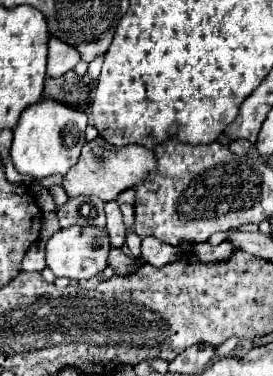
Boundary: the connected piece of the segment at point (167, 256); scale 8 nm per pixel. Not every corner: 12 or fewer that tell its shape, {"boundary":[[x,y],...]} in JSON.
{"boundary":[[154,236],[142,240],[142,260],[162,268],[178,260],[180,248]]}

